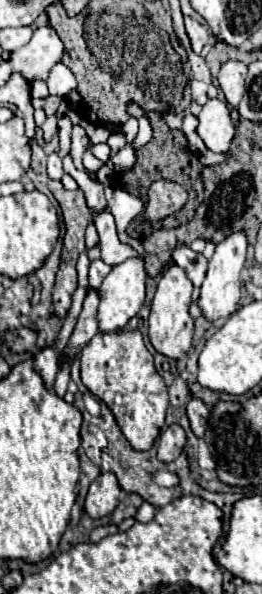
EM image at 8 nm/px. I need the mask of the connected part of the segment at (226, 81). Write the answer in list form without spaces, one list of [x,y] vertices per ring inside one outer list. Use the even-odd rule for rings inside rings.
[[[226,61],[222,67],[220,67],[220,73],[218,73],[218,83],[220,83],[220,89],[224,91],[226,95],[226,101],[236,107],[244,95],[244,81],[246,81],[246,65],[242,61]]]

